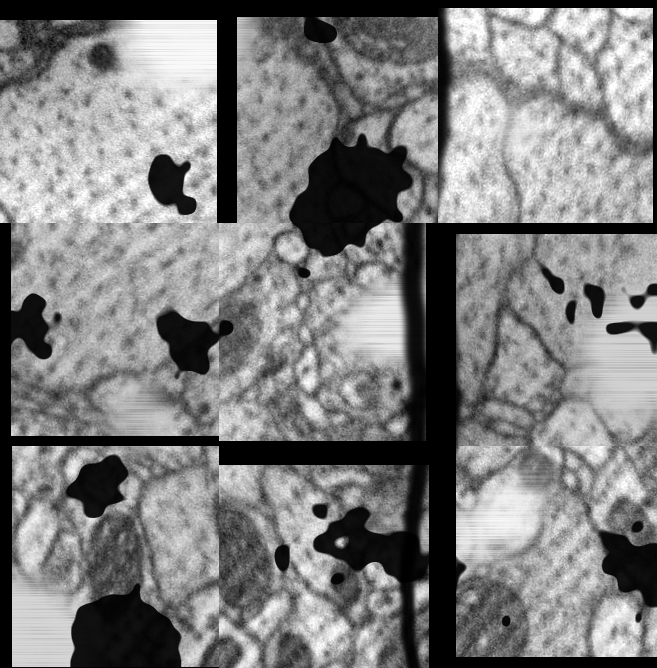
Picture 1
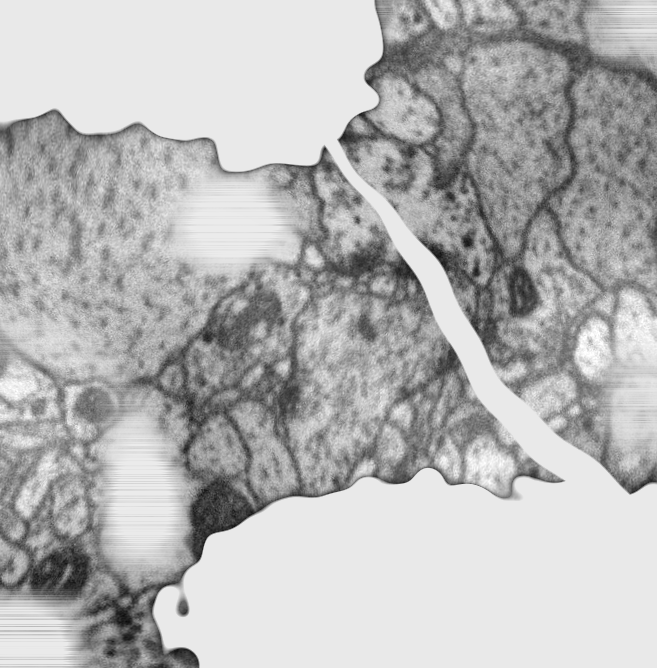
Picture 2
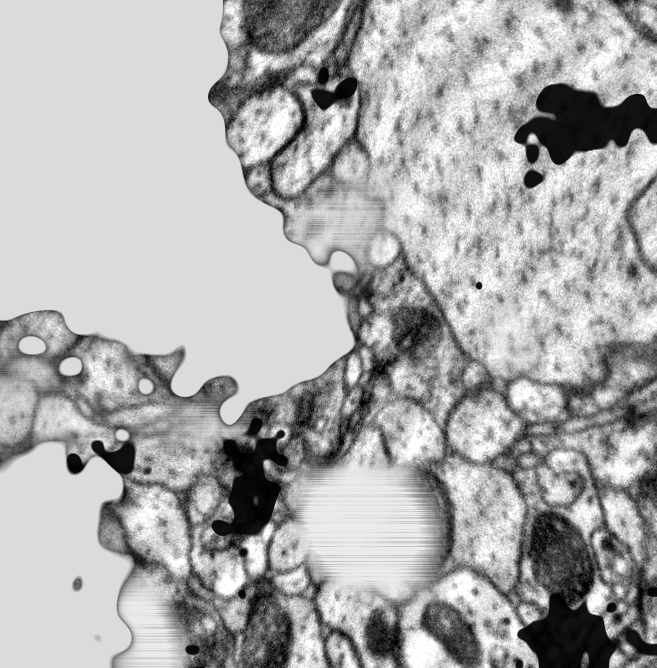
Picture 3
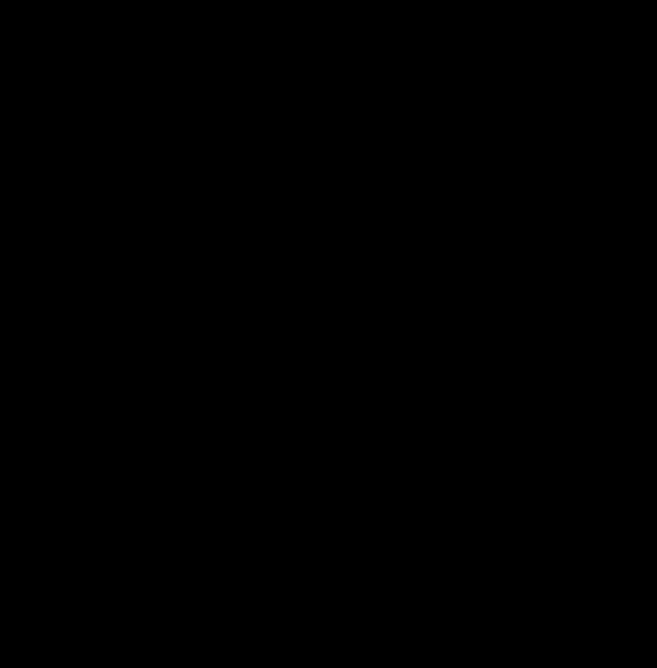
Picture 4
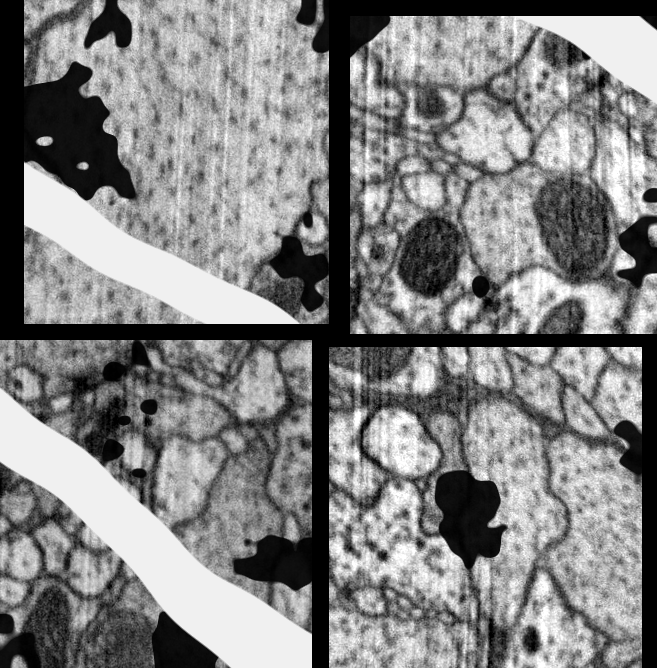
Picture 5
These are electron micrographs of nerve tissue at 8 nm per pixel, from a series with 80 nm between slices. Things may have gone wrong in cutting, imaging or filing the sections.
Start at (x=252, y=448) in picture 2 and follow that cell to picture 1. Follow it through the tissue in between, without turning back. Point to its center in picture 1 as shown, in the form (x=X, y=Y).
(x=309, y=522)

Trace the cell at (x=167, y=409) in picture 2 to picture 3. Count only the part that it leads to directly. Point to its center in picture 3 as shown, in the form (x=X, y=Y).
(x=481, y=423)

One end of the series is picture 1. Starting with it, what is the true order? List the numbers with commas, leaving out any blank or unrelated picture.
1, 3, 5, 2

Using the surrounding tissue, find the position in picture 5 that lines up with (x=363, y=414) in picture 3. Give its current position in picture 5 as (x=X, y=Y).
(x=617, y=123)

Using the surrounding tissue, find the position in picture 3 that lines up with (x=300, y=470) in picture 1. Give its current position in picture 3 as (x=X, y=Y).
(x=356, y=448)

